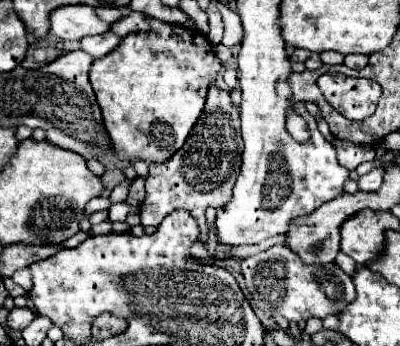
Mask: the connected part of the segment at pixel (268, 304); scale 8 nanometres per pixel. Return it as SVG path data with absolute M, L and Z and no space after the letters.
M272 246L266 252L244 258L242 276L252 296L252 304L256 300L260 312L264 316L284 316L288 322L300 322L312 316L338 316L356 298L352 278L338 264L304 264L286 246Z

